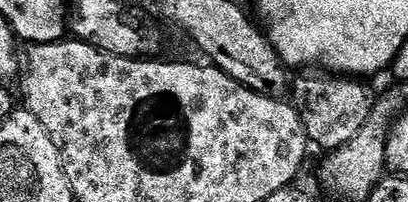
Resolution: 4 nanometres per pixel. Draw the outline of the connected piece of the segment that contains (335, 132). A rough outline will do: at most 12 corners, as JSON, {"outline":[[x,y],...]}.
{"outline":[[310,71],[292,81],[307,142],[344,147],[376,100],[365,80]]}

